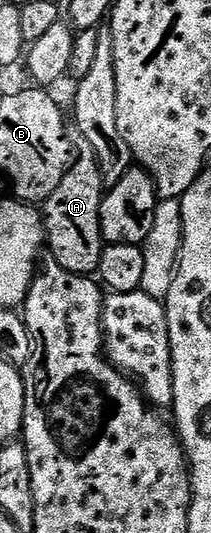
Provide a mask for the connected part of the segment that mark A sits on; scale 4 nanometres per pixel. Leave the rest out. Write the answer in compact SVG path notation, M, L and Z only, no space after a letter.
M84 154L72 160L63 181L59 181L59 189L44 200L44 238L47 251L53 254L52 262L63 265L71 273L92 276L107 245L101 235L101 201L107 190L107 179L92 154Z

